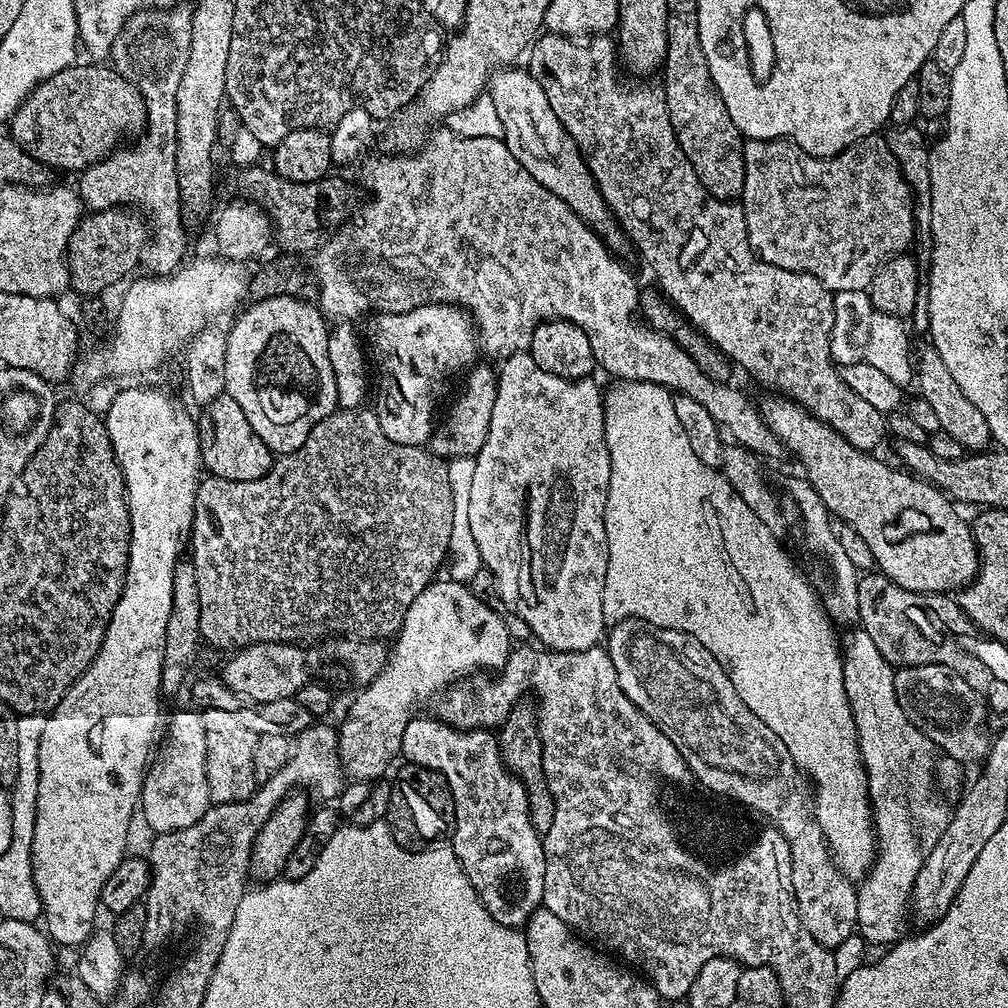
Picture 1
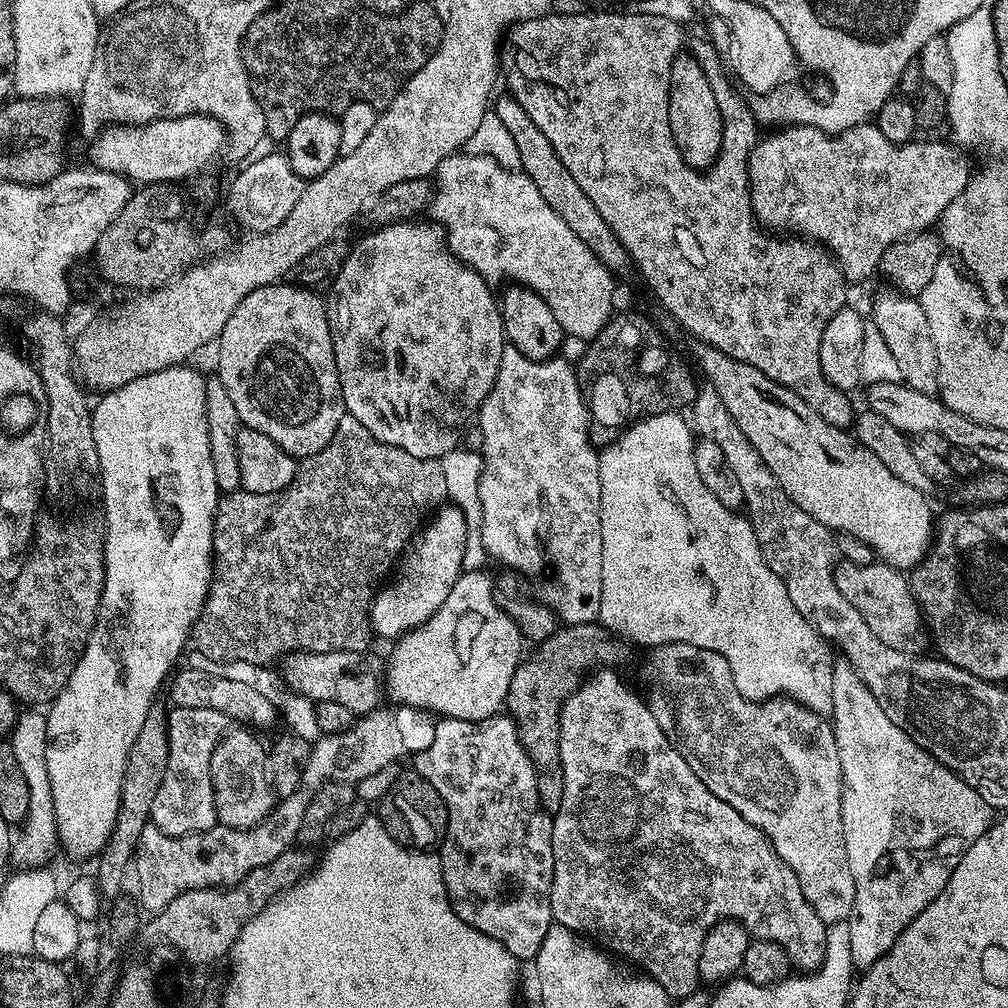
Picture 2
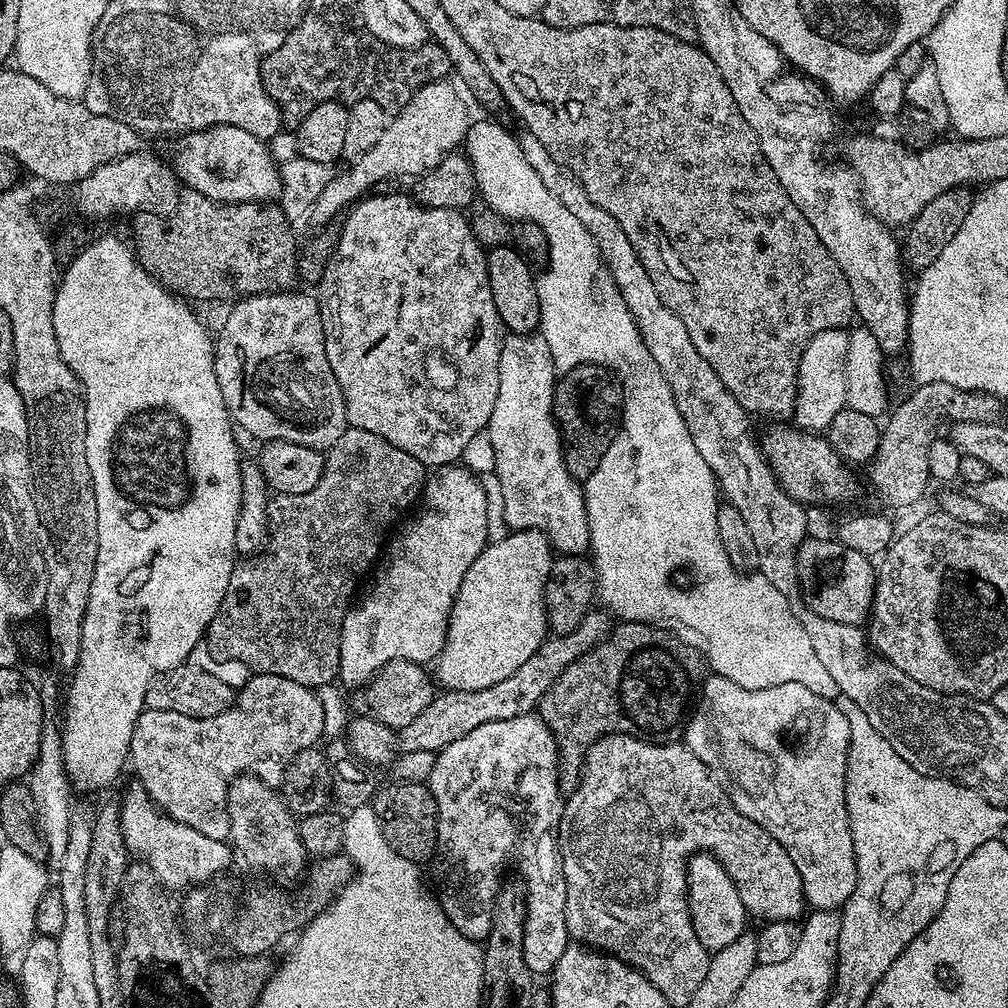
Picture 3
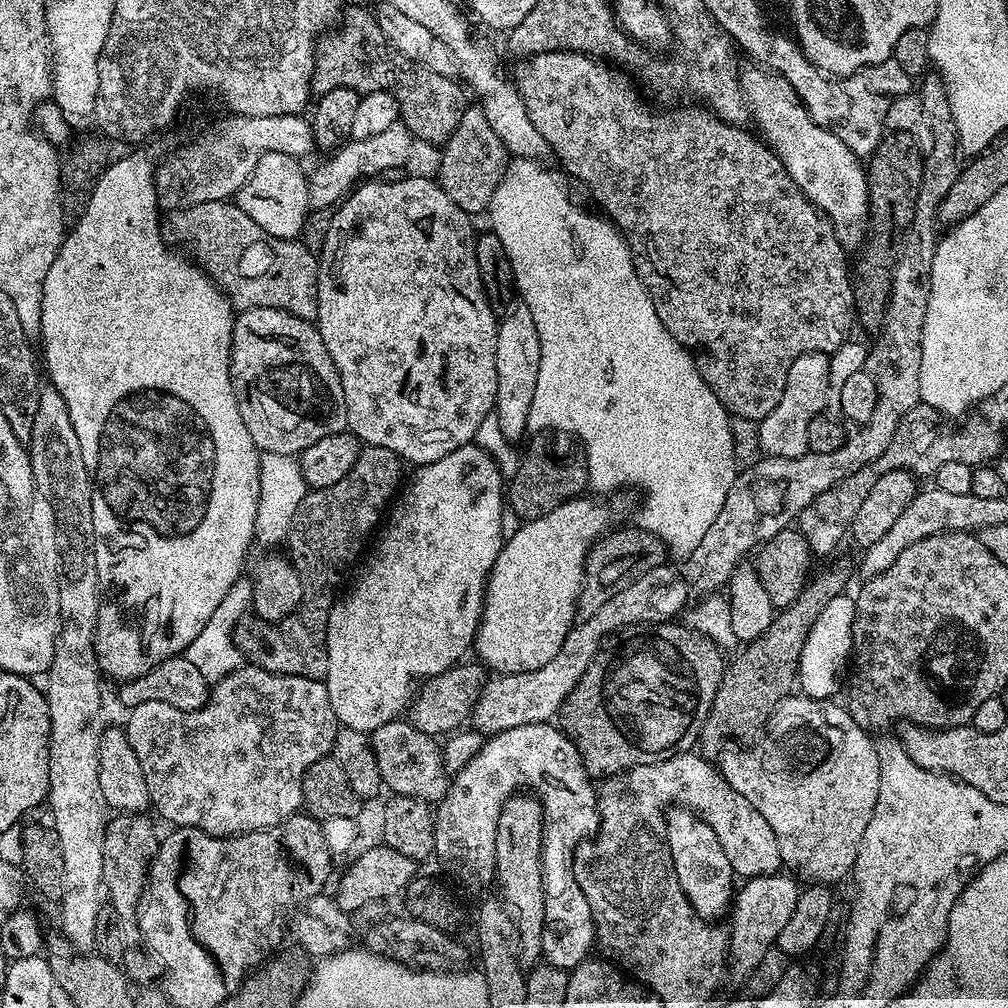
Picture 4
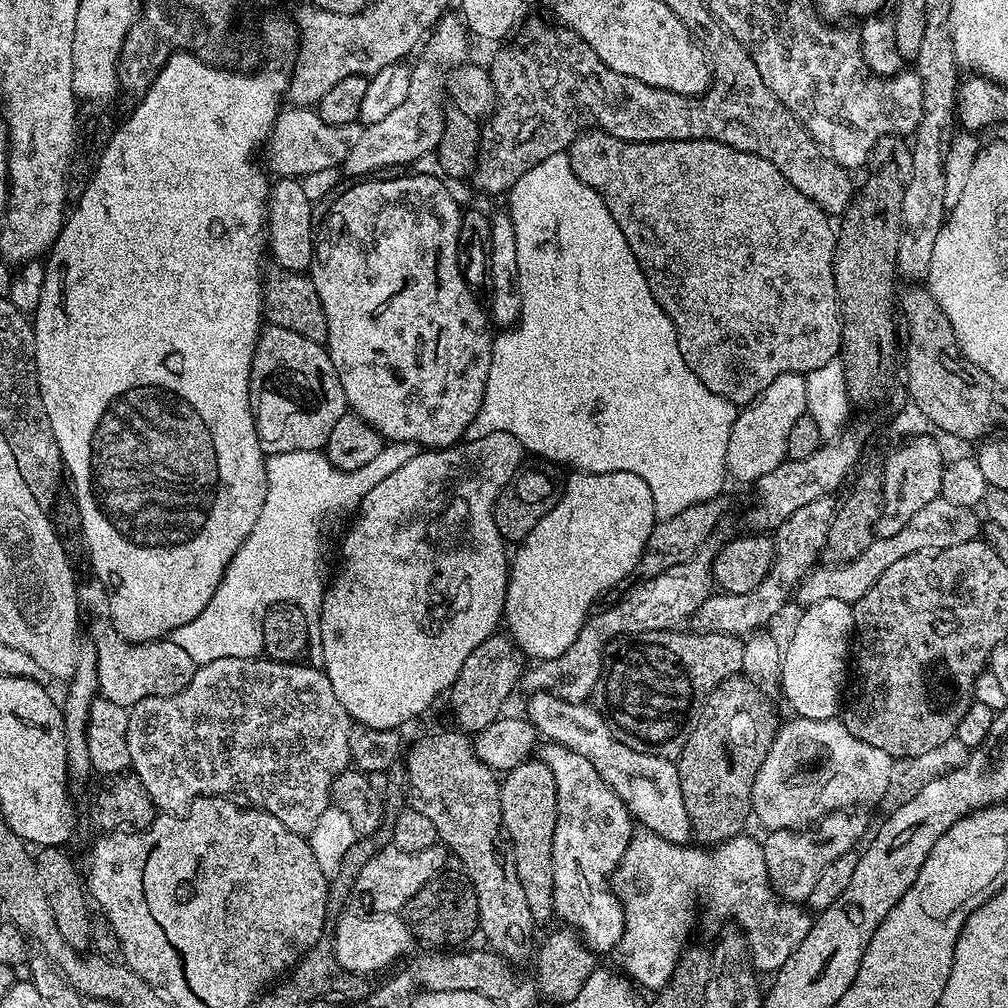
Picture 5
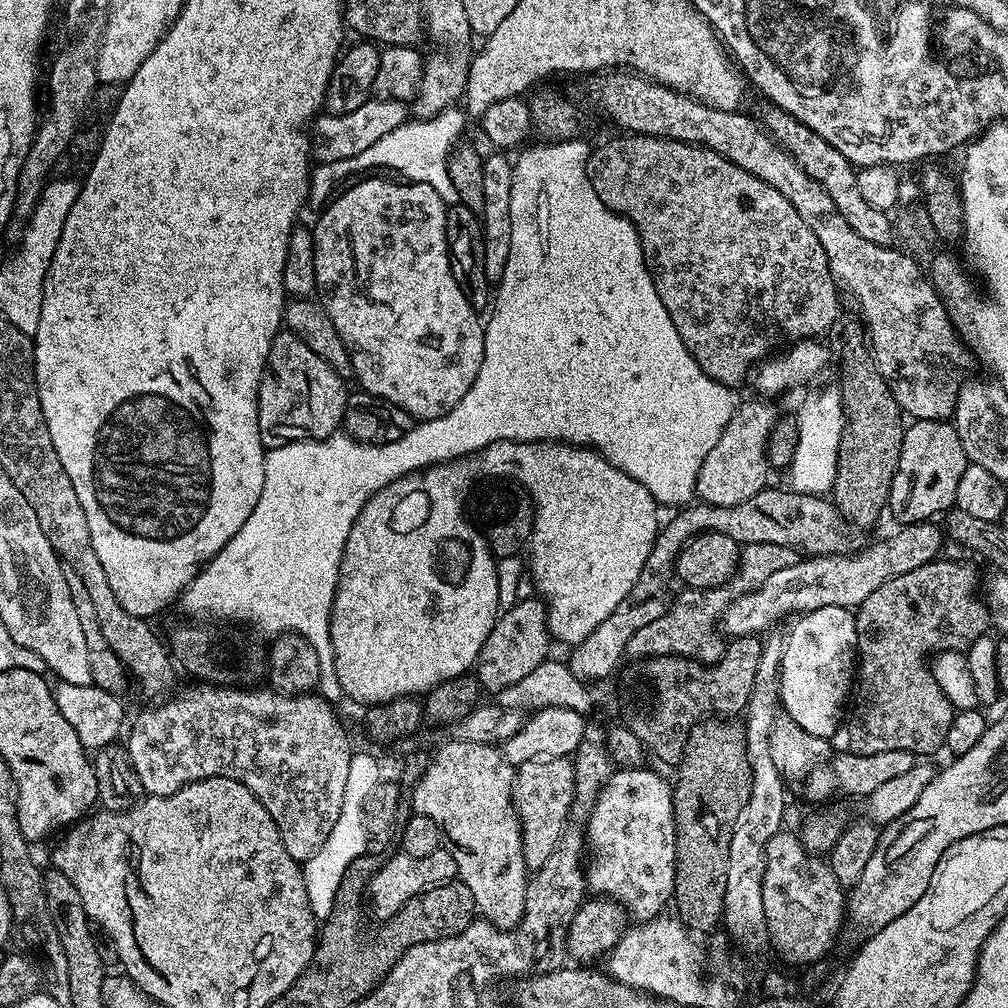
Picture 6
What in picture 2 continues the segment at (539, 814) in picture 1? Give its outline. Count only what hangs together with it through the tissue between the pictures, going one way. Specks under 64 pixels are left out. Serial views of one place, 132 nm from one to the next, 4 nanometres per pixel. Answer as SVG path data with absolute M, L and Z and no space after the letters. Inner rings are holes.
M599 622L564 624L557 627L546 642L538 645L529 660L528 657L521 659L514 678L510 678L506 712L516 724L522 746L534 766L534 774L538 778L538 798L549 814L555 814L562 806L564 779L560 753L560 711L564 700L580 688L593 670L601 666L616 666L624 656L623 646Z

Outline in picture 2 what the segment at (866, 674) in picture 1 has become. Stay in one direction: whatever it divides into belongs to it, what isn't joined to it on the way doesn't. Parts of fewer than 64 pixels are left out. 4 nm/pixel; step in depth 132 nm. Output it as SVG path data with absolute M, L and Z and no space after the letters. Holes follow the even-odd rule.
M847 662L832 665L832 736L842 774L842 830L846 838L846 858L850 858L850 874L854 874L854 906L847 922L853 966L863 970L874 966L894 942L898 934L938 898L950 874L956 869L966 849L974 846L994 823L994 810L960 776L954 775L942 762L918 746L874 702L870 690Z

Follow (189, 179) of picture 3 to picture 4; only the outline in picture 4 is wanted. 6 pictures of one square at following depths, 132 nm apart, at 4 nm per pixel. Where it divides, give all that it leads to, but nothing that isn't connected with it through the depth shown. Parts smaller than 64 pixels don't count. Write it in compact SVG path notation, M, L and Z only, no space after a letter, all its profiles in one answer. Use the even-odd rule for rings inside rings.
M271 152L254 166L254 174L239 188L234 197L238 205L266 234L283 240L297 239L304 231L310 211L308 207L308 176L300 169L301 161L294 156Z

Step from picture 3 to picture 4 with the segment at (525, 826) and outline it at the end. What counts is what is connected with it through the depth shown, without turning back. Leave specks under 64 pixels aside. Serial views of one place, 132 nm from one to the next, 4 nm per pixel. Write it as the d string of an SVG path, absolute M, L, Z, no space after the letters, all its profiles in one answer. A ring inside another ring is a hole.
M545 722L543 724L527 724L526 726L514 726L514 730L502 730L501 732L493 732L485 739L481 749L474 754L470 762L466 762L460 770L454 773L448 785L447 794L438 801L434 808L434 819L436 822L436 850L435 859L440 859L440 864L461 884L464 888L469 888L472 892L480 892L489 883L493 883L496 875L496 831L498 830L498 814L502 814L502 806L506 806L506 802L510 797L519 793L521 790L527 790L531 795L539 800L541 807L544 808L544 849L542 850L542 866L544 867L544 901L546 902L546 922L542 930L542 956L547 963L555 966L555 968L563 968L571 970L586 959L589 959L591 948L596 944L596 927L592 921L590 914L590 902L586 902L586 894L582 894L582 886L578 886L578 882L574 878L574 870L572 869L572 855L576 852L576 847L586 839L595 837L600 831L600 810L598 807L598 792L594 787L593 777L589 776L588 771L584 768L584 763L580 757L580 752L575 744L560 731L555 723Z

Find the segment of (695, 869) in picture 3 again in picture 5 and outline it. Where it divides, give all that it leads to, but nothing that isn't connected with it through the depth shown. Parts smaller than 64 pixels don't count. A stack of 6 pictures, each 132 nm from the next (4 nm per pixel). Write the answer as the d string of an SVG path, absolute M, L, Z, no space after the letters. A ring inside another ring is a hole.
M533 692L527 697L526 719L536 728L545 741L560 744L582 754L594 770L612 787L614 794L622 798L629 812L640 820L649 832L657 832L671 844L687 845L693 839L690 815L686 803L682 802L682 782L678 778L675 763L669 757L655 756L632 747L618 738L599 707L591 708L591 703L575 704L558 698L552 692Z

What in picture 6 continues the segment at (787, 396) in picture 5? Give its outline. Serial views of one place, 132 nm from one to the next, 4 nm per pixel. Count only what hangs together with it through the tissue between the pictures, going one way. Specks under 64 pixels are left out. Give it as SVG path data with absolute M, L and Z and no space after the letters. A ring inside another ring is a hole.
M764 398L755 399L737 407L734 418L730 418L726 430L722 430L722 438L718 438L718 442L714 442L714 450L706 454L696 483L696 496L705 504L734 506L738 502L754 498L769 483L766 446L776 425L778 413L772 405L775 403Z

